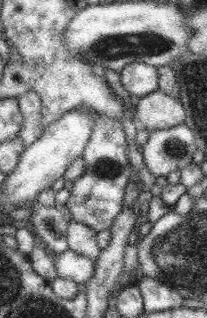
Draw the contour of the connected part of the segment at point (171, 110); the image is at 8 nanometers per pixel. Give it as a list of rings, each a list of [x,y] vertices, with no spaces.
[[[157,90],[139,99],[134,119],[148,131],[170,129],[183,124],[185,110],[180,101]]]

